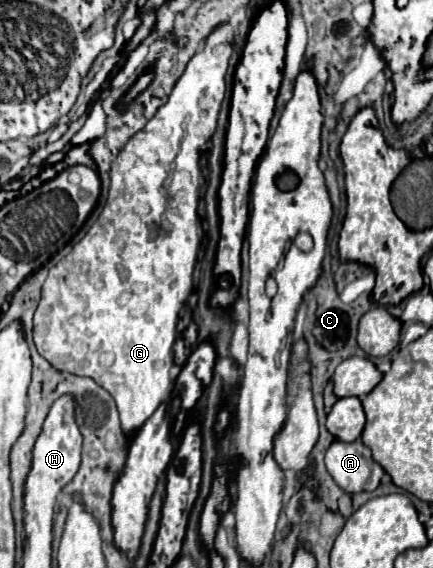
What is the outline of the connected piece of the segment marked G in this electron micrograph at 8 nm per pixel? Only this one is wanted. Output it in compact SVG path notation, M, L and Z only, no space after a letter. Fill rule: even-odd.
M227 21L219 23L207 35L203 51L195 53L187 63L167 103L161 105L145 129L135 133L121 149L109 171L111 189L103 213L73 251L51 267L33 317L33 341L39 355L55 369L91 377L107 389L117 403L121 429L129 437L133 437L137 427L157 411L161 399L171 397L171 345L175 341L177 315L193 287L193 267L201 245L197 215L199 189L203 183L199 171L199 147L211 139L217 125L233 39L233 25Z

